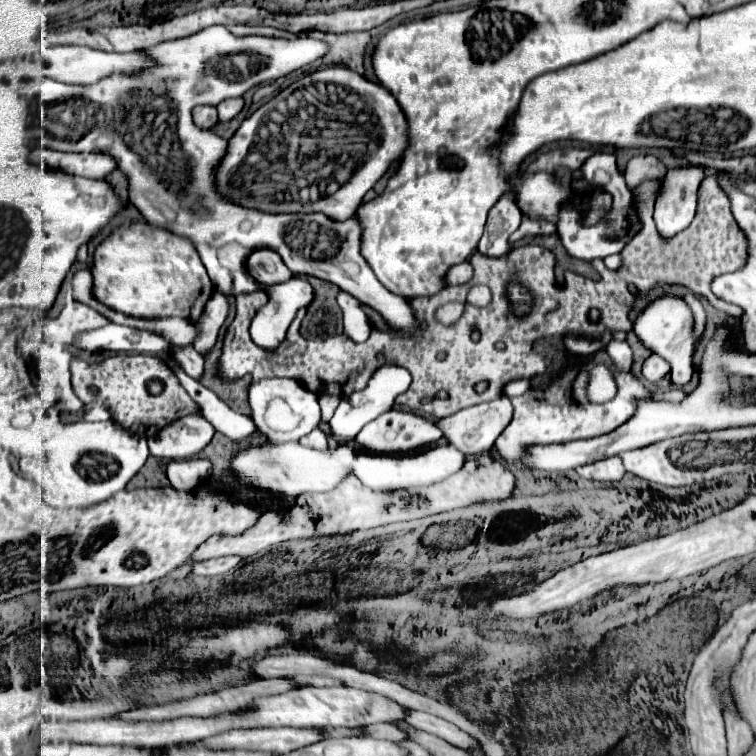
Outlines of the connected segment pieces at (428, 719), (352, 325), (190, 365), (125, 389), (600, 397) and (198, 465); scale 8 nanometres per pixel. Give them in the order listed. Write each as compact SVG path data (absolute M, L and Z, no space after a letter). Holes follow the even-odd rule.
M411 710L409 716L407 716L407 722L423 732L429 732L429 734L435 734L447 742L451 742L453 746L459 746L459 748L465 748L465 750L475 750L479 748L479 742L475 738L471 738L467 732L463 732L461 728L457 728L455 724L439 718L439 716L433 716L433 714L427 714L427 712L417 712L417 710Z
M347 292L337 294L337 302L343 310L343 320L345 320L345 336L349 336L353 342L365 342L371 334L369 322L361 310L361 304Z
M193 346L183 348L183 350L175 350L175 358L181 362L183 370L193 378L193 380L201 380L203 376L203 356L195 352Z
M117 354L103 360L99 366L89 366L83 360L71 360L71 384L83 404L101 400L111 412L113 420L117 420L125 428L141 424L145 428L155 426L157 430L161 430L177 418L183 418L187 414L201 414L199 406L189 398L189 394L177 382L175 374L165 366L161 358L155 356ZM153 380L157 380L163 388L159 394L149 392L149 384Z
M599 364L591 371L589 398L593 402L607 402L607 398L613 398L613 394L615 394L615 380L609 369Z
M189 458L189 460L177 460L167 466L167 478L171 485L180 491L193 492L199 482L209 478L213 472L213 464L205 458Z

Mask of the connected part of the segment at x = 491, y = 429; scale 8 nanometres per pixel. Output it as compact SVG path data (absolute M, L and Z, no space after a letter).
M493 400L491 404L474 405L463 410L459 410L453 416L447 416L443 420L437 422L437 426L441 426L443 436L457 446L457 450L461 450L463 454L471 456L477 452L485 452L491 450L497 436L507 428L507 424L511 422L513 416L513 406L509 400Z

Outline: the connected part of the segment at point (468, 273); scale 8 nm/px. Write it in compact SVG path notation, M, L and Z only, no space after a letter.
M463 262L463 264L457 264L451 272L449 272L449 286L455 286L455 284L465 284L469 282L473 276L473 266L469 262Z

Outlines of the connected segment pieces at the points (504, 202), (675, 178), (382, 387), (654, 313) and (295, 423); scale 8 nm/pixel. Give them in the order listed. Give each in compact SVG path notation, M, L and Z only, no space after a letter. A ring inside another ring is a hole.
M513 194L503 196L501 202L489 212L485 234L479 242L479 252L489 258L503 258L509 254L509 250L513 250L509 236L519 228L521 218L521 210L513 204Z
M703 166L677 168L665 174L665 190L655 202L655 224L661 238L671 240L685 230L697 208L697 190L703 182Z
M391 364L381 366L379 370L373 372L369 384L367 384L361 392L353 392L351 396L341 398L341 402L339 402L337 410L335 410L335 416L333 416L331 422L329 422L331 430L333 430L337 436L351 436L351 438L353 438L367 422L375 420L379 414L383 414L383 412L387 412L389 408L393 408L395 399L401 392L405 392L405 390L409 388L409 384L411 384L411 378L409 378L409 372L407 372L405 368L401 368L401 366L391 366Z
M663 294L655 298L635 320L633 332L641 344L666 361L671 366L671 378L691 378L693 376L693 352L695 352L695 322L693 312L681 296Z
M271 378L251 384L249 390L249 404L253 410L253 422L255 426L267 436L271 442L297 442L301 436L309 434L313 428L321 424L321 412L317 404L317 394L305 390L297 384L297 380L291 378ZM277 400L277 414L269 412L269 406Z

